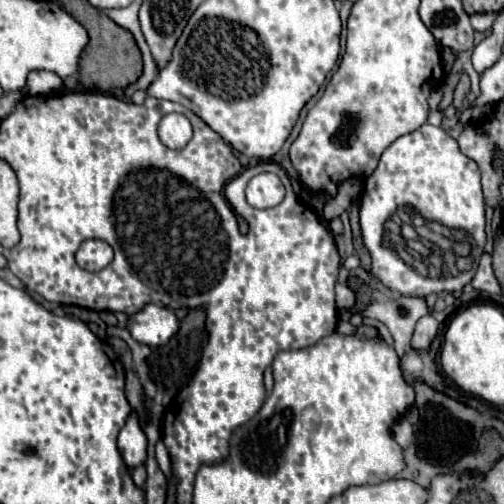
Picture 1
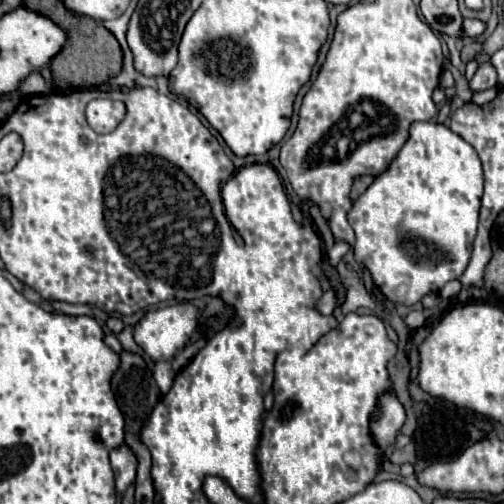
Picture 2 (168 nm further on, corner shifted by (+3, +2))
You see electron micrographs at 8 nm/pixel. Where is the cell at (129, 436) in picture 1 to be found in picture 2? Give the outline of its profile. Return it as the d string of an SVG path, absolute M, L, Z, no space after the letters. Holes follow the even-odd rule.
M122 444L110 452L110 462L112 462L114 474L116 474L116 490L124 492L136 478L138 460L136 460L134 452L126 444Z

